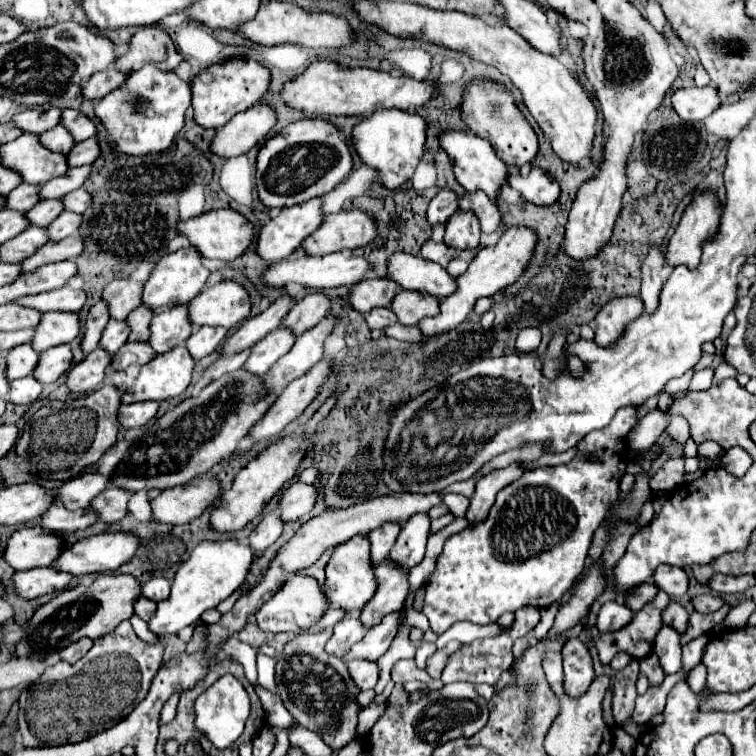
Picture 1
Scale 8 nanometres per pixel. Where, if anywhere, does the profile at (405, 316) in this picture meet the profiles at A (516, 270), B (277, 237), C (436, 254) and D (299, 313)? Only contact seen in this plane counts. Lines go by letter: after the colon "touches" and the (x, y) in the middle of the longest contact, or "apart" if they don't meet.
A: touches (430, 316)
B: apart
C: apart
D: apart

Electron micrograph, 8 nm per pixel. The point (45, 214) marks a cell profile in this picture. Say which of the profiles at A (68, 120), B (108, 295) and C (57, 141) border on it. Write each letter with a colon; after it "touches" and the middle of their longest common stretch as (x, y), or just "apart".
A: apart
B: apart
C: apart

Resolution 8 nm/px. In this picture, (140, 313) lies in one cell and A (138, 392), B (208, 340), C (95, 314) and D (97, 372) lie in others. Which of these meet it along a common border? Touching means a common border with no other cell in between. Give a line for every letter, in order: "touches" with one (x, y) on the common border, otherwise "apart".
A: apart
B: apart
C: apart
D: apart

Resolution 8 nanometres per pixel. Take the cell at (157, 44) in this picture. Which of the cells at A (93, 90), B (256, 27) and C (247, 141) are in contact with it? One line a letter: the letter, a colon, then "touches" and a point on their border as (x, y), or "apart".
A: touches (119, 70)
B: apart
C: apart

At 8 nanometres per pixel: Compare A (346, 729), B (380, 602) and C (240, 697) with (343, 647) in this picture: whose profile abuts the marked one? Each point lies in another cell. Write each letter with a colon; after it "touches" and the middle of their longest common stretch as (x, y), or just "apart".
A: touches (327, 651)
B: touches (361, 622)
C: apart

